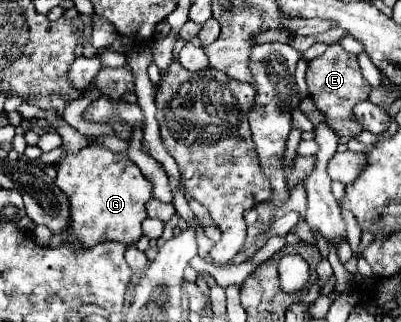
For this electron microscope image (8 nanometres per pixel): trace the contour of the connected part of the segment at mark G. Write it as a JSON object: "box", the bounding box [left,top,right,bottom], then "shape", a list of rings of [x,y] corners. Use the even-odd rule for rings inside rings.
{"box":[55,143,153,247],"shape":[[[89,143],[75,155],[63,157],[57,165],[55,185],[71,199],[71,235],[85,247],[101,241],[131,245],[141,237],[141,223],[147,217],[145,203],[153,197],[153,183],[127,157],[117,155],[101,143]]]}

